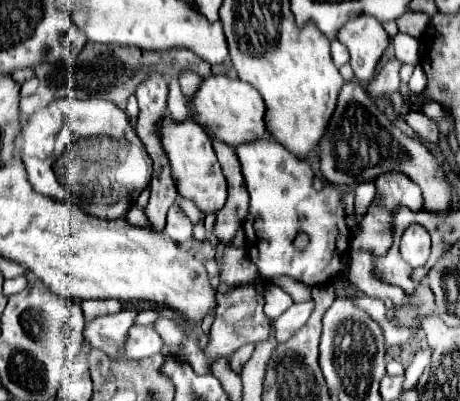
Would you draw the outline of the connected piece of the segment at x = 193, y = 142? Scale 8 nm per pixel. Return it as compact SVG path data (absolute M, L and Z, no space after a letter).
M164 116L158 122L158 136L170 162L172 180L178 188L178 194L192 200L202 212L218 212L226 202L228 185L218 164L218 158L214 154L212 138L204 132L204 128L200 128L200 124L192 120L176 122L168 116Z

